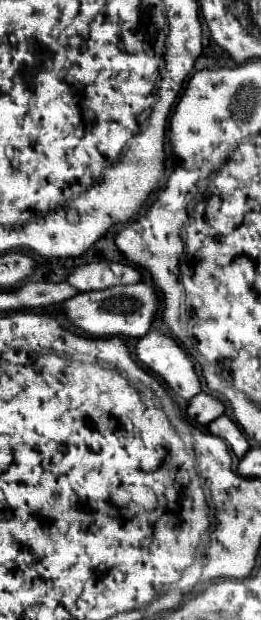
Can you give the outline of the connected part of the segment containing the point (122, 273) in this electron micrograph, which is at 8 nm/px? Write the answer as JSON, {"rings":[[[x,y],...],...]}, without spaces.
{"rings":[[[120,262],[82,264],[66,276],[66,282],[80,292],[104,290],[104,288],[112,288],[120,284],[136,284],[140,280],[142,276],[134,266],[120,264]]]}

